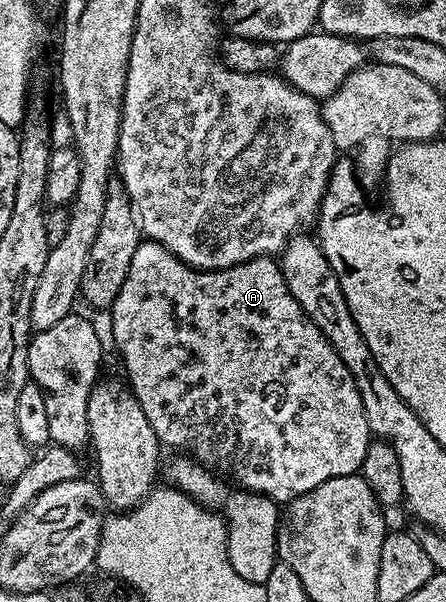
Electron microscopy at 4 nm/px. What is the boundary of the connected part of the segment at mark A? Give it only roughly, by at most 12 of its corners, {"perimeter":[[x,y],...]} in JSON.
{"perimeter":[[139,240],[108,310],[163,446],[279,503],[361,470],[274,257]]}

